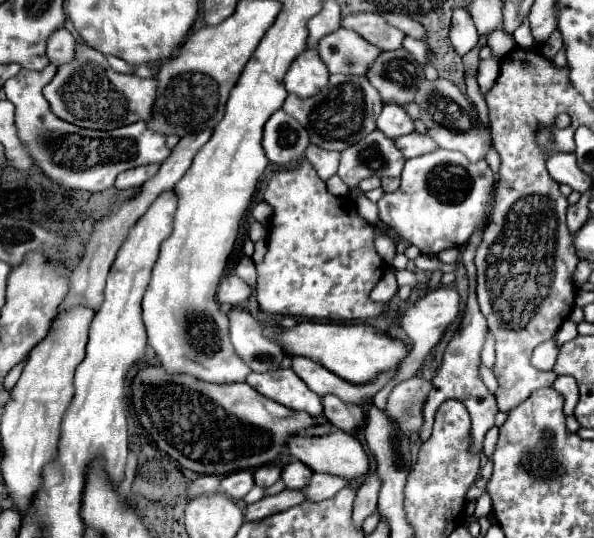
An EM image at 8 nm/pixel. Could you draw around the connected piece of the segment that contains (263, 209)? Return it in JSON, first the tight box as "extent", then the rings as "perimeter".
{"extent":[251,202,273,224],"perimeter":[[[259,202],[259,204],[255,204],[253,206],[253,210],[251,210],[251,216],[259,222],[259,224],[267,224],[269,222],[269,216],[273,214],[273,208],[267,204],[267,202]]]}

